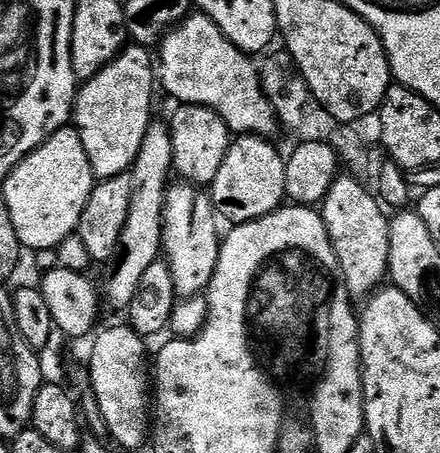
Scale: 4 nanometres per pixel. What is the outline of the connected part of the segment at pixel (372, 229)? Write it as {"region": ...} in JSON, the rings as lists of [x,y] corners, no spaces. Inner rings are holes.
{"region":[[[351,176],[337,177],[330,192],[322,203],[324,226],[332,241],[336,259],[340,261],[340,273],[348,286],[349,295],[368,296],[385,281],[388,274],[390,240],[388,239],[389,215],[378,201],[377,195],[370,192]]]}

